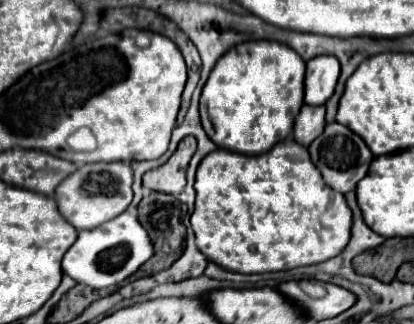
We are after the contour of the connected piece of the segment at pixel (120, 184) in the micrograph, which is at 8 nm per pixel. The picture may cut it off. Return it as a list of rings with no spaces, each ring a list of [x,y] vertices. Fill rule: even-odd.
[[[114,161],[114,163],[88,163],[78,167],[60,187],[56,187],[56,203],[62,213],[62,217],[80,229],[94,229],[100,223],[106,223],[108,219],[114,219],[116,215],[124,213],[128,205],[132,203],[132,169],[126,161]]]

